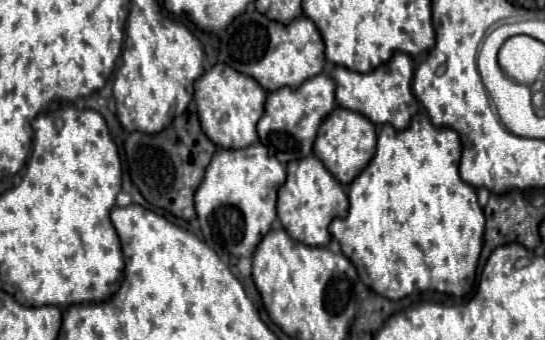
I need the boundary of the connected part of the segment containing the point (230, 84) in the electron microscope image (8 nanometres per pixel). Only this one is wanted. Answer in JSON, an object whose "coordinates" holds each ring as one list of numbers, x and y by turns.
{"coordinates":[[215,64,195,82,195,102,201,128,215,146,225,150,247,148,247,144,255,144,259,140,257,122,265,112,265,100,267,92,255,78,237,72,227,64]]}

